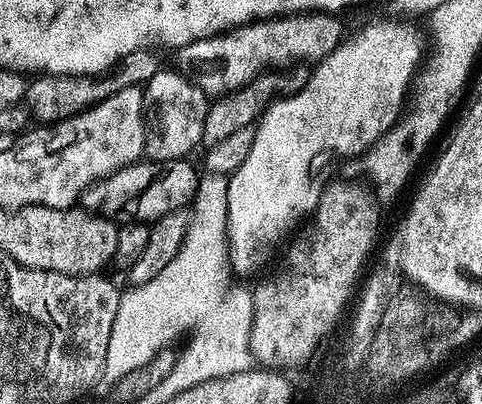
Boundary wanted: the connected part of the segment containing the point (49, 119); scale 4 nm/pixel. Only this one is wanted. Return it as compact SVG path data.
M142 47L133 53L125 53L112 67L98 71L92 75L48 75L40 74L37 79L28 82L25 106L32 120L40 119L43 125L54 125L63 119L70 119L72 115L88 107L105 101L113 93L121 93L121 89L129 89L146 85L161 69L161 63L154 50Z

